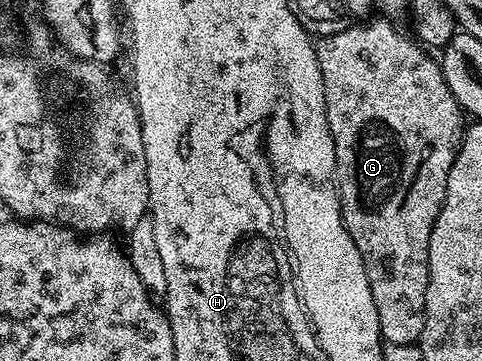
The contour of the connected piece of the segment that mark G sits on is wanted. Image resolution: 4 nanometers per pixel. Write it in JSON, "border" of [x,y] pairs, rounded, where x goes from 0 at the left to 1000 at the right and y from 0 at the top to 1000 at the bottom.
{"border":[[[761,50],[751,61],[730,64],[716,83],[699,94],[660,102],[651,114],[658,172],[666,183],[666,216],[674,238],[674,283],[678,285],[678,324],[683,360],[691,371],[695,407],[695,507],[703,526],[703,568],[712,620],[724,637],[741,693],[749,693],[749,715],[757,726],[757,748],[766,770],[766,803],[774,814],[774,837],[782,848],[786,911],[803,953],[867,953],[869,928],[882,903],[882,803],[890,770],[890,659],[898,648],[898,626],[907,615],[907,593],[923,560],[923,526],[932,504],[932,471],[940,460],[944,432],[952,424],[952,399],[961,388],[965,363],[965,313],[952,285],[940,271],[932,238],[919,213],[913,169],[902,166],[892,141],[880,139],[851,97],[834,100],[817,78],[813,58],[803,50],[778,55]]]}

